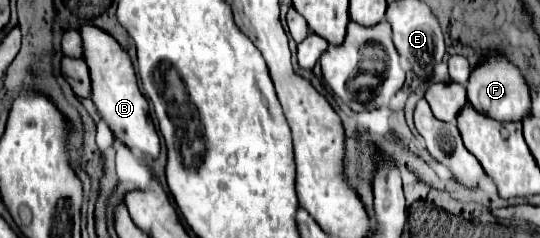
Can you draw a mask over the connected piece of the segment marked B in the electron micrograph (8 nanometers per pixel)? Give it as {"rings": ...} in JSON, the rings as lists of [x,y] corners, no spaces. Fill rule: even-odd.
{"rings":[[[83,26],[81,36],[85,44],[85,62],[91,70],[91,82],[93,82],[91,98],[101,118],[107,122],[117,142],[121,142],[127,148],[137,148],[141,154],[149,156],[151,160],[157,160],[161,154],[161,140],[149,118],[149,104],[137,88],[135,70],[131,66],[129,54],[101,28]]]}

